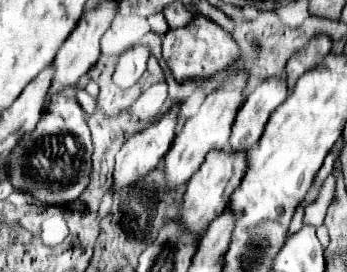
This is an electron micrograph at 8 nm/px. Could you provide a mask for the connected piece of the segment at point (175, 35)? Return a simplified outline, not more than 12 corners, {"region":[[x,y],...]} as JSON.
{"region":[[197,16],[163,38],[175,80],[211,76],[239,48],[215,22]]}

